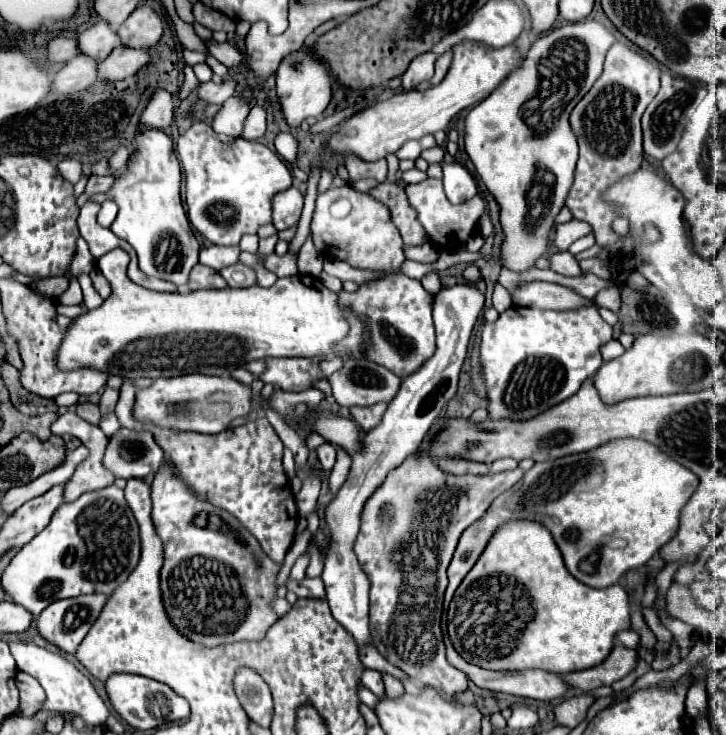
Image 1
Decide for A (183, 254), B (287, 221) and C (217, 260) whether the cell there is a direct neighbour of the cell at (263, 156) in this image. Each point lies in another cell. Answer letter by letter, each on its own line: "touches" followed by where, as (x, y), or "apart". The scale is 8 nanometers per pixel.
A: touches (189, 222)
B: touches (272, 199)
C: touches (222, 245)

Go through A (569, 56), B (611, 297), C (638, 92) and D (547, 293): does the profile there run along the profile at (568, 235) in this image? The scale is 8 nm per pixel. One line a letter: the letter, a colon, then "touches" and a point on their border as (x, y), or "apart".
A: touches (552, 235)
B: apart
C: touches (585, 221)
D: apart

